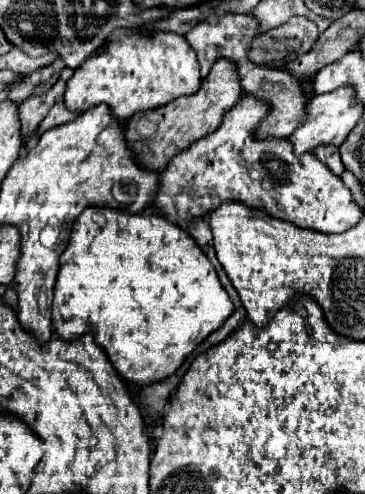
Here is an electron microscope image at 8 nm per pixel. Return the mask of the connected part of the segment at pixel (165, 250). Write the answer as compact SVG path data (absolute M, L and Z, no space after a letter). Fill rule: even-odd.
M87 207L73 223L71 235L69 235L69 243L67 249L61 255L61 269L57 275L57 285L55 285L55 299L53 299L53 329L59 337L63 339L75 339L83 333L93 333L95 335L95 343L107 353L107 357L113 361L117 373L127 379L133 381L137 385L147 385L147 383L155 383L161 381L165 377L169 377L171 373L175 373L181 363L185 361L185 357L215 329L219 329L223 325L223 321L233 313L233 303L227 295L227 291L223 289L215 267L211 265L211 261L207 259L207 255L201 251L201 247L197 245L197 241L187 235L181 227L177 227L175 223L167 221L163 215L155 215L155 213L123 213L123 209L111 209L111 207ZM91 213L103 213L107 217L107 225L99 227L93 223Z

